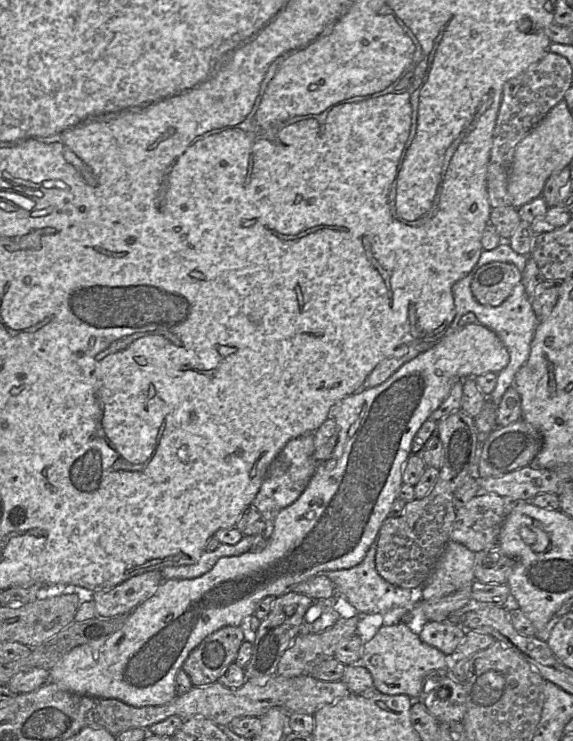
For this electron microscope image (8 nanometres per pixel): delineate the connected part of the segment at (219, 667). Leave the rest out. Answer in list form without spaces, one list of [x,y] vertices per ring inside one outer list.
[[[222,627],[190,652],[181,669],[187,673],[193,686],[217,682],[223,671],[234,662],[243,641],[241,627]]]

